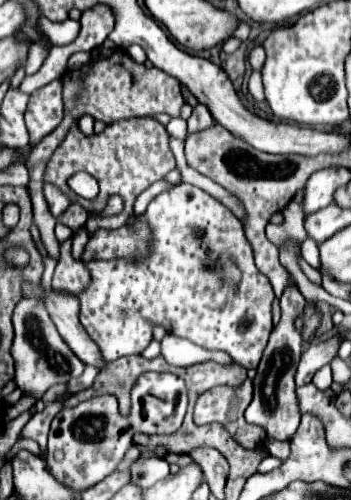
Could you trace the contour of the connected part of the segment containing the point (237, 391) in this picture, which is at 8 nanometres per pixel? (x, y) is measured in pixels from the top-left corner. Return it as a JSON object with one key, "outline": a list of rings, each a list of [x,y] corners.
{"outline":[[[246,379],[240,387],[212,387],[204,391],[194,407],[196,421],[220,421],[228,433],[246,449],[254,449],[260,445],[266,435],[262,427],[250,425],[244,421],[244,411],[252,397],[252,383]]]}

